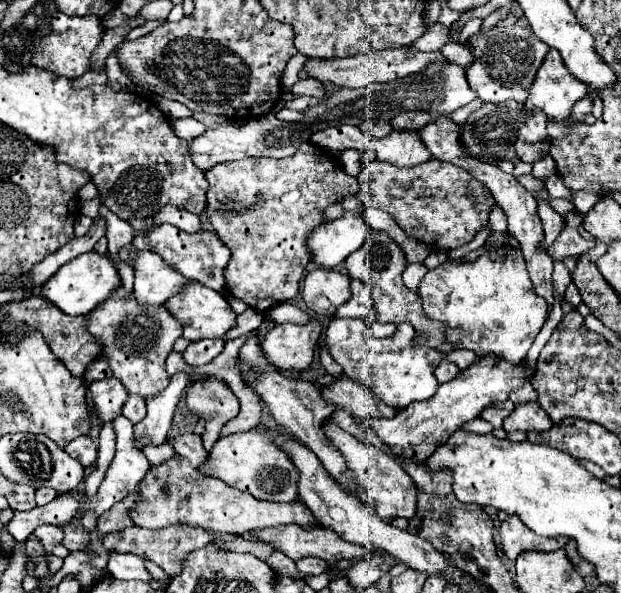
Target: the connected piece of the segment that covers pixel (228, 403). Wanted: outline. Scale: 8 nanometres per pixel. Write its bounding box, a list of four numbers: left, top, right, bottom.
[185,377,239,453]

